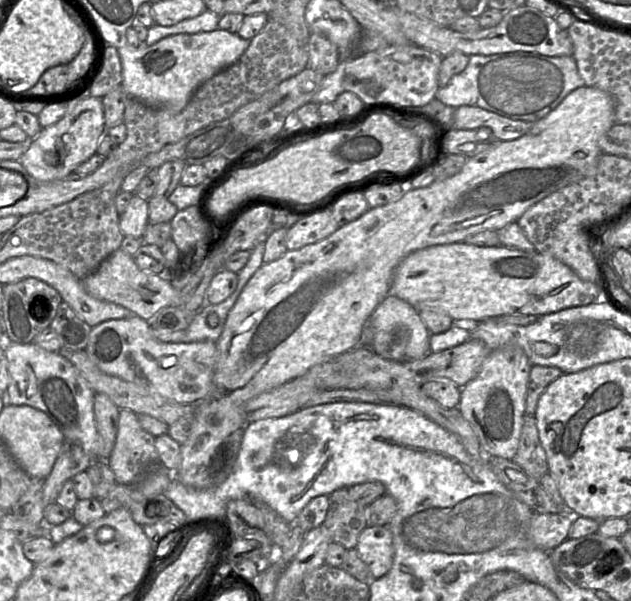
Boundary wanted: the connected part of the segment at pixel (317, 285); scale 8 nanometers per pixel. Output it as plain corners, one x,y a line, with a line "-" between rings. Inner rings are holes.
579,87
569,93
547,116
535,122
534,126
527,134
515,140
496,141
488,149
467,159
467,162
461,171
456,175
444,180
436,180
428,187
412,189
395,202
376,208
370,208
361,217
341,226
327,238
297,250
288,250
279,259
269,263
263,263
249,279
236,303
228,313
223,332
216,343
217,352
211,393
200,402
193,403
195,407
193,408
193,420
191,422
188,438
185,443
181,445
181,464
179,469
176,472
173,472
173,476
180,480
184,485
199,490
211,489
222,484
233,472
239,455
244,432
248,425
245,411
245,404
247,401
263,392
303,376
314,365
357,347
364,325
377,306
391,292
391,284
396,268
410,253
434,245
463,242
468,236
485,230
497,231
511,222
516,222
527,209
543,198
590,175
597,164
599,156
602,154
599,147
599,141
614,124
615,101
613,97
609,93
594,87

